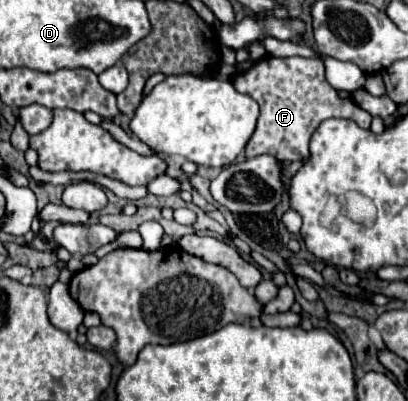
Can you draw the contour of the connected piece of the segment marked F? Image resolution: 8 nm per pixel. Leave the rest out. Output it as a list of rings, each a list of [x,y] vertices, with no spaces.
[[[263,57],[255,67],[239,73],[233,79],[239,93],[251,95],[259,107],[261,117],[245,153],[257,157],[261,153],[275,155],[279,161],[309,161],[309,141],[321,121],[343,117],[355,121],[361,129],[369,129],[371,115],[363,111],[351,97],[341,97],[325,79],[325,65],[313,57]]]

